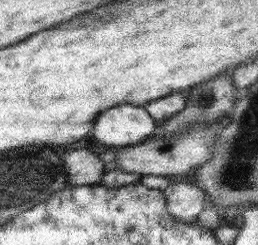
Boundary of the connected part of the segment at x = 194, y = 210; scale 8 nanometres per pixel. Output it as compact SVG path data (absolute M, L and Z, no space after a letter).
M170 183L163 193L167 200L167 209L173 219L181 223L195 223L199 213L208 206L203 190L190 183Z

